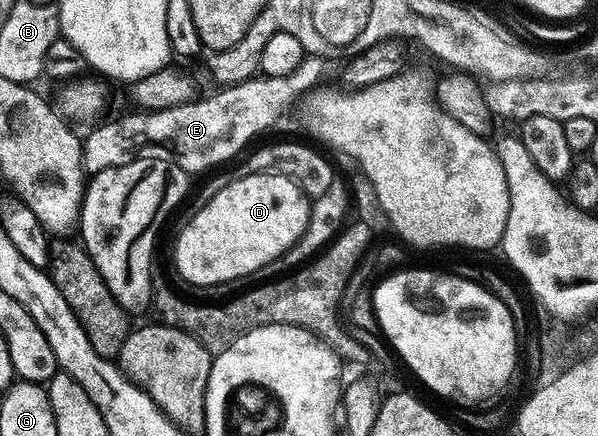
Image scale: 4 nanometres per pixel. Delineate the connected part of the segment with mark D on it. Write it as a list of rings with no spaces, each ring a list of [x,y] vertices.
[[[255,172],[239,174],[236,180],[228,179],[225,190],[213,194],[209,206],[194,213],[192,220],[180,230],[175,240],[175,268],[180,278],[188,280],[191,286],[231,284],[242,276],[252,276],[261,266],[273,262],[295,245],[309,222],[310,213],[311,200],[289,177]]]

